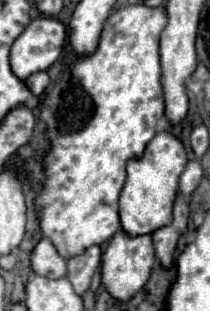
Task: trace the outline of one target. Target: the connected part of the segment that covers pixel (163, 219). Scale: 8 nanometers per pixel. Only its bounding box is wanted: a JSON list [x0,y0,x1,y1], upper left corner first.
[120,130,188,236]

